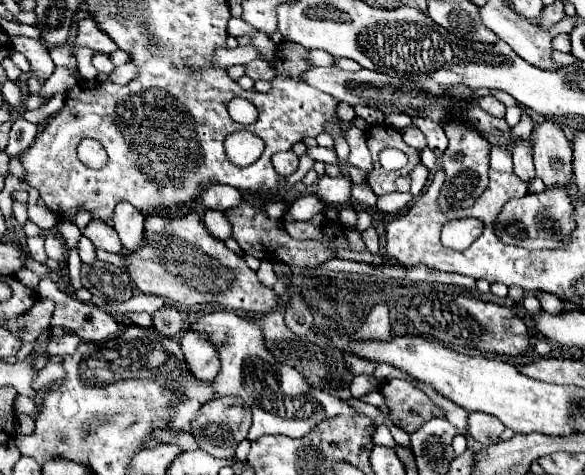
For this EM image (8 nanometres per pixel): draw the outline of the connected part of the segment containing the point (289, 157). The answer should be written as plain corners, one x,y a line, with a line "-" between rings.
284,151
284,153
276,153
272,157
274,169
280,177
286,177
290,173
294,173
298,169
298,155
294,151

